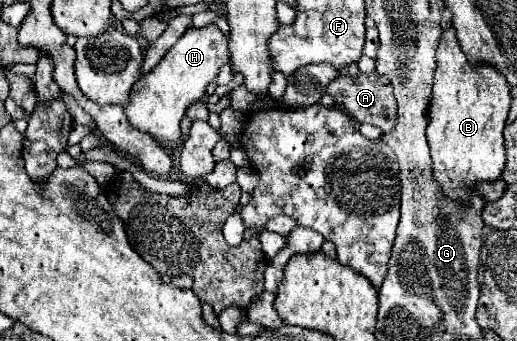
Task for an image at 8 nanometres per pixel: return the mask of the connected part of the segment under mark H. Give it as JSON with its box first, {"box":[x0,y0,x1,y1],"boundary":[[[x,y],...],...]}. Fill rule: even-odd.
{"box":[125,25,229,145],"boundary":[[[205,25],[201,29],[189,27],[167,55],[133,85],[129,103],[125,105],[131,111],[133,127],[155,139],[165,139],[167,145],[179,143],[183,137],[181,121],[185,109],[205,95],[207,85],[215,81],[219,67],[225,63],[229,63],[227,37],[217,29],[217,25]]]}

